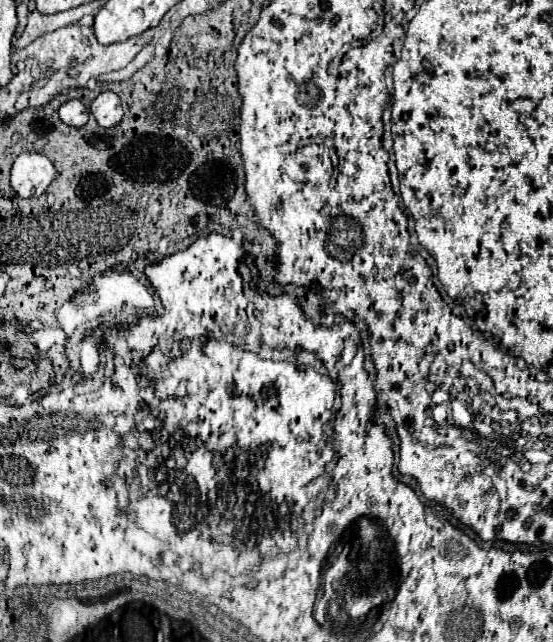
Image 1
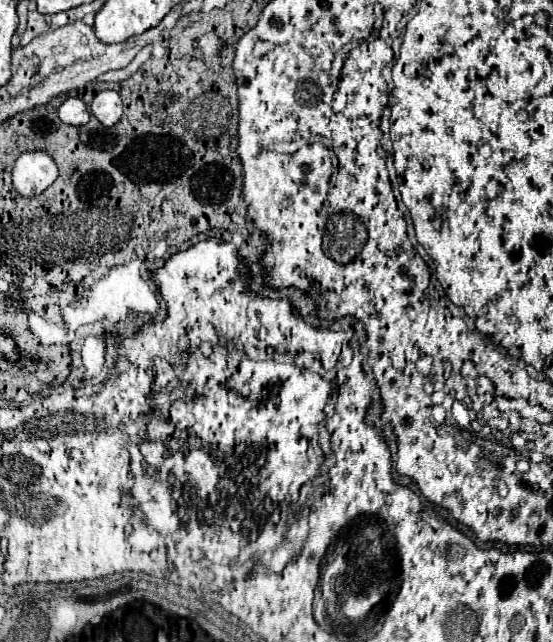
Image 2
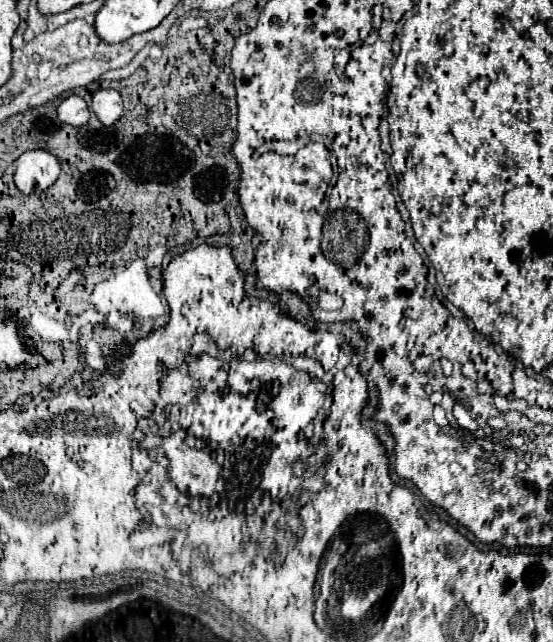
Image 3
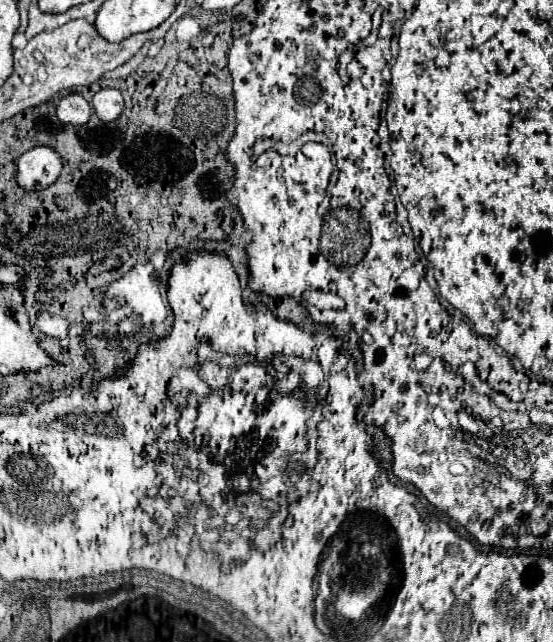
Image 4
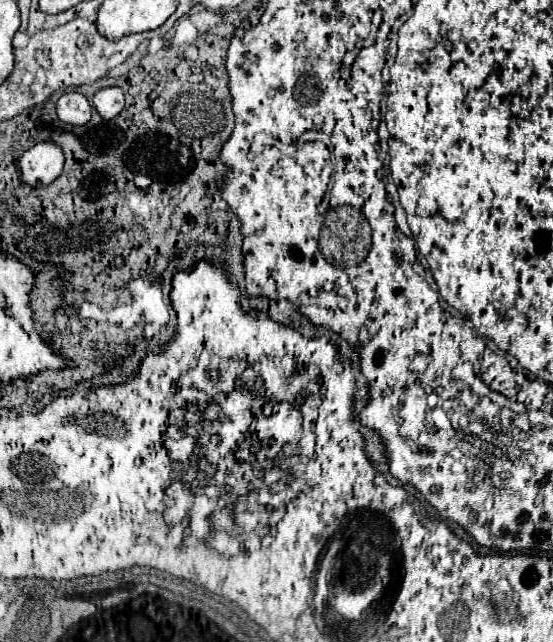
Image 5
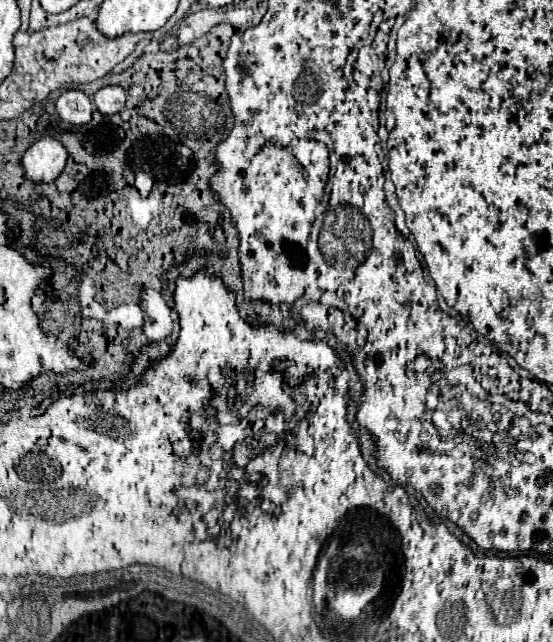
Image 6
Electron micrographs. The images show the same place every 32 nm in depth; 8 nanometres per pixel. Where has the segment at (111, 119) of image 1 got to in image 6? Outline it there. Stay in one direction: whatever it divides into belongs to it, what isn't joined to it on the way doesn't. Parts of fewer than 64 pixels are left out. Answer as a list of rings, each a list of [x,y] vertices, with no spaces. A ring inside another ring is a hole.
[[[106,86],[94,94],[94,106],[102,116],[118,114],[124,108],[126,94],[120,86]]]

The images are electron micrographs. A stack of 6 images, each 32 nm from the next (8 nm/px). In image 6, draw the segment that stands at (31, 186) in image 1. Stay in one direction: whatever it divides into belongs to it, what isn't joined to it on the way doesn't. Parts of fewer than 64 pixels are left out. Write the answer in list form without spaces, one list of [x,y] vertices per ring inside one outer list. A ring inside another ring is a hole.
[[[40,138],[22,156],[24,176],[34,182],[52,182],[60,176],[66,164],[66,148],[54,138]]]

